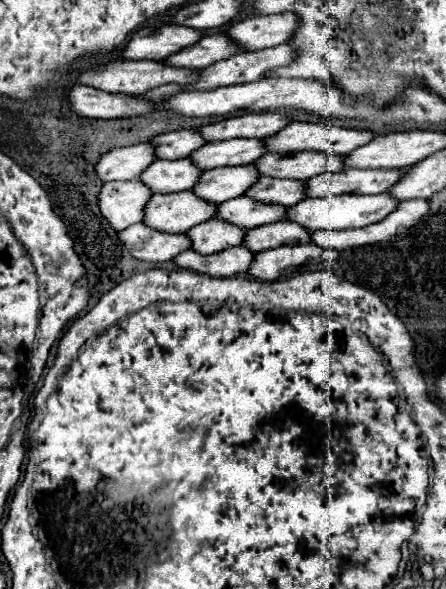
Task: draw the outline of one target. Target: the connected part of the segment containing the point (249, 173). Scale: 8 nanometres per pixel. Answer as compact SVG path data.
M240 166L240 168L212 168L202 172L200 180L192 186L192 192L212 204L222 204L224 200L232 200L244 194L258 178L256 168Z

